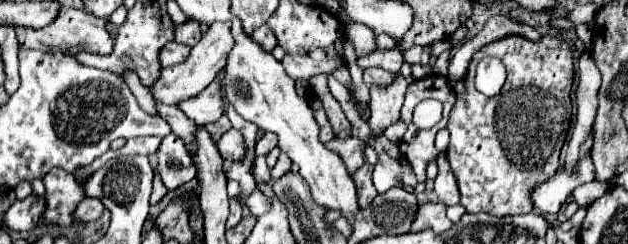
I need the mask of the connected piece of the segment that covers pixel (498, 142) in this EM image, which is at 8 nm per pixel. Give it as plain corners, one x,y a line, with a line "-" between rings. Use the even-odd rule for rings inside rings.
511,34
511,36
505,36
501,40
495,40
495,42
489,42
487,46
483,46
479,52
473,54
471,58
471,64
469,64
469,70
467,70
467,94
465,96
457,96
457,104
455,108
451,110
451,116
449,116
449,124
447,124
447,130
451,132
451,142
449,142
449,148
447,148
447,160
451,164
451,170
455,174
455,180
457,180
457,186
459,186
459,192
461,192
461,204
467,212
487,212
487,214
493,214
493,216
513,216
513,214
529,214
533,212
533,200
531,200
531,192
533,188
537,188
539,184
543,184
545,180
553,178
559,170
559,150
565,142
565,136
567,136
567,128
569,128
569,120
571,120
571,98
569,98
569,92
571,92
571,84
573,84
573,54
571,54
571,48
567,42
563,42
561,38
553,38
553,36
543,36
541,42
531,42
523,36
517,36
517,34
-
483,56
497,56
501,58
501,62
505,64
507,68
507,82
501,90
499,96
485,96
481,94
477,88
475,88
475,68
477,68
477,62
483,58

